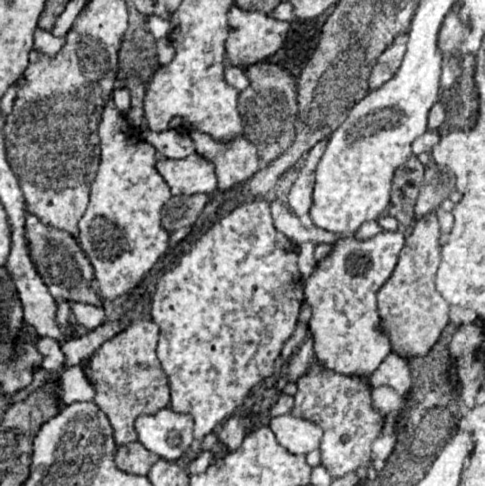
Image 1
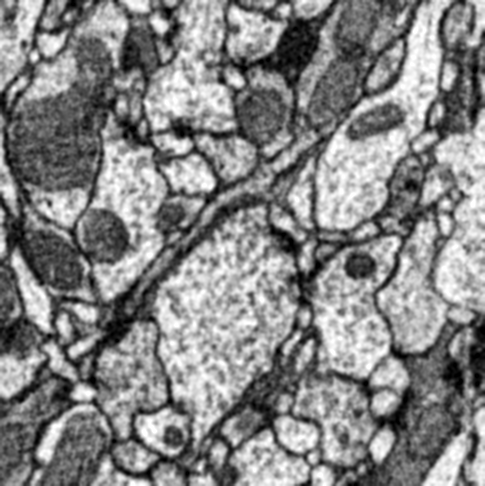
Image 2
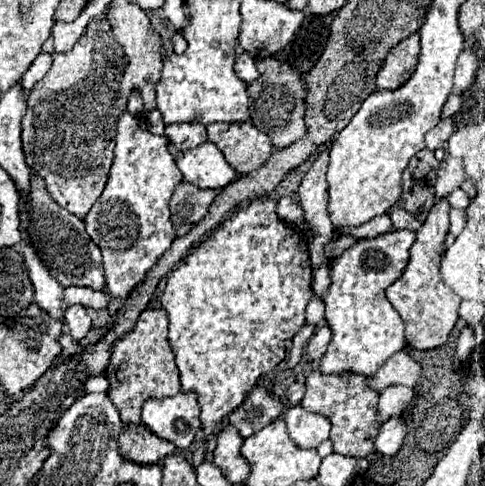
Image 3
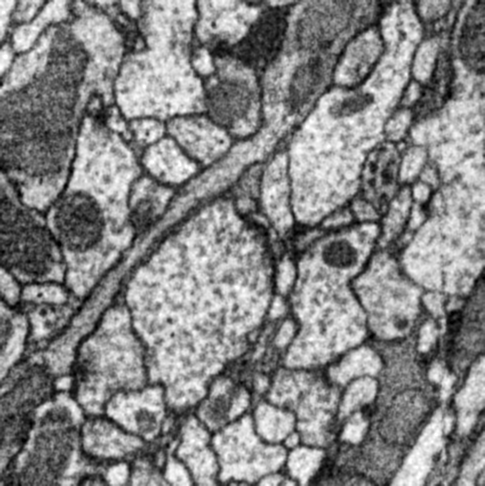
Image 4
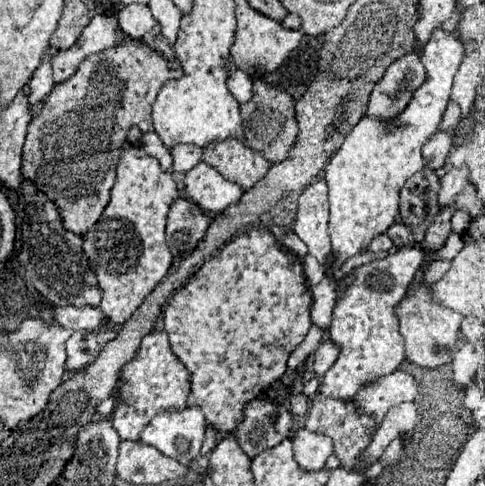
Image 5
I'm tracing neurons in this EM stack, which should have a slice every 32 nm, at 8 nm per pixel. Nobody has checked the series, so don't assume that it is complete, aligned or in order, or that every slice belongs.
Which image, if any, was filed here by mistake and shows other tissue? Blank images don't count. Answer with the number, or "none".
none

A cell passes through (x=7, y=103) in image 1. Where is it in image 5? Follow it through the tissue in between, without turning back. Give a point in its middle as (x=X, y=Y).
(x=42, y=84)

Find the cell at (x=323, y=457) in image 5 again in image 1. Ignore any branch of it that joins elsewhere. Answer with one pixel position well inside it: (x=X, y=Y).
(x=297, y=436)

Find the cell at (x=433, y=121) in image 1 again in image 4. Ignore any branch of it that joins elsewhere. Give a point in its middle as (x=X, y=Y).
(x=413, y=93)

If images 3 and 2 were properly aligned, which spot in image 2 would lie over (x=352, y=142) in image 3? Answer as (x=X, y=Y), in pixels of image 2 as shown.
(x=338, y=149)

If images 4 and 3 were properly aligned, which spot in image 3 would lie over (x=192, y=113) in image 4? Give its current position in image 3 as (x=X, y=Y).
(x=232, y=118)

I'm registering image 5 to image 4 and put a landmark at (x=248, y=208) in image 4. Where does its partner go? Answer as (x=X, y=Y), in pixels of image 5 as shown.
(x=286, y=234)

